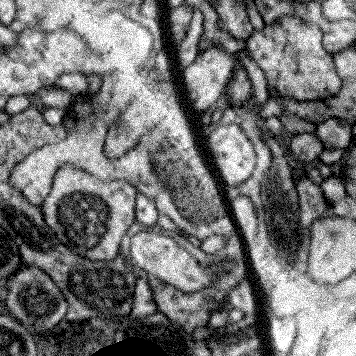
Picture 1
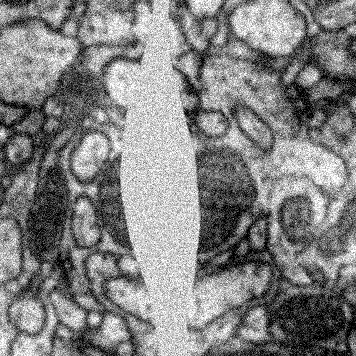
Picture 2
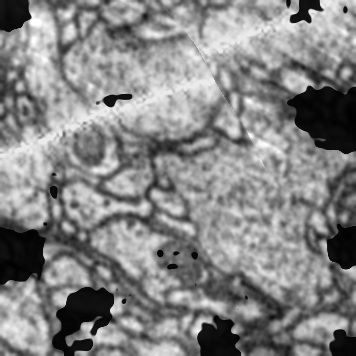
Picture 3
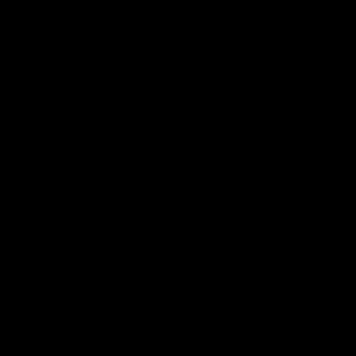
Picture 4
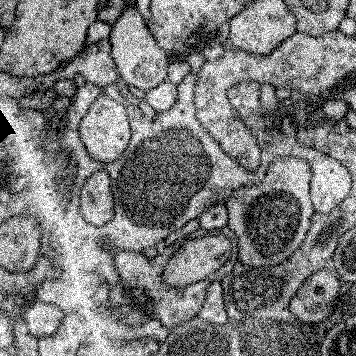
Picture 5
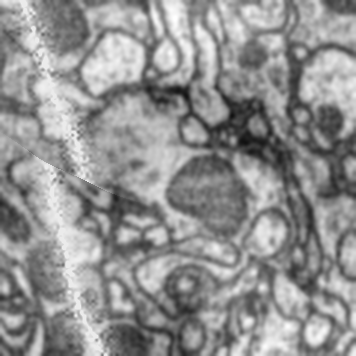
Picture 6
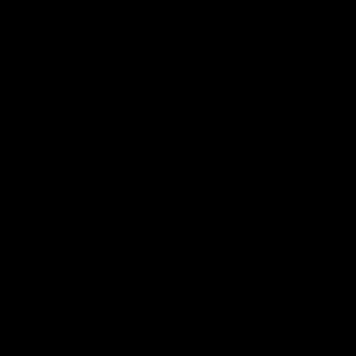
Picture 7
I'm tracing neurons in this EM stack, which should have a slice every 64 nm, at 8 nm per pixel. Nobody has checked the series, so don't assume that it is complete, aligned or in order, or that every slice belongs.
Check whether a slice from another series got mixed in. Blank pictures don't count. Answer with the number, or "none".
3

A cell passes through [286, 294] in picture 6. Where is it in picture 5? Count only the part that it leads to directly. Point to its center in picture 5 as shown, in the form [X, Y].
[45, 319]

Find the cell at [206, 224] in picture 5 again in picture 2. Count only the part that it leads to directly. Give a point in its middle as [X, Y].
[257, 238]

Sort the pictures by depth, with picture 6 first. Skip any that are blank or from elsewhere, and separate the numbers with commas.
6, 2, 1, 5

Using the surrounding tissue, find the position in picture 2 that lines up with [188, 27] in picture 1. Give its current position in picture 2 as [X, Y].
[140, 0]

